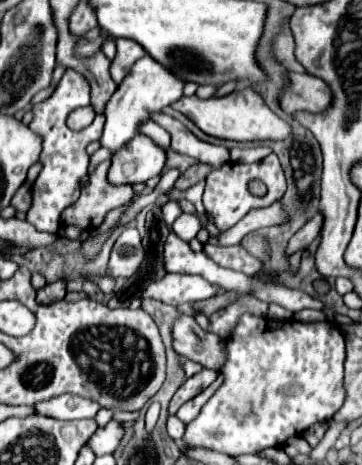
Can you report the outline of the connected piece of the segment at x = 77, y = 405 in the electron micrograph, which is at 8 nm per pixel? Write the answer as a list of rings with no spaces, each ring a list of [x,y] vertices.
[[[60,394],[52,400],[42,400],[40,404],[34,404],[34,410],[38,414],[58,418],[58,420],[78,420],[78,418],[94,418],[100,410],[100,404],[76,396],[76,394]]]

